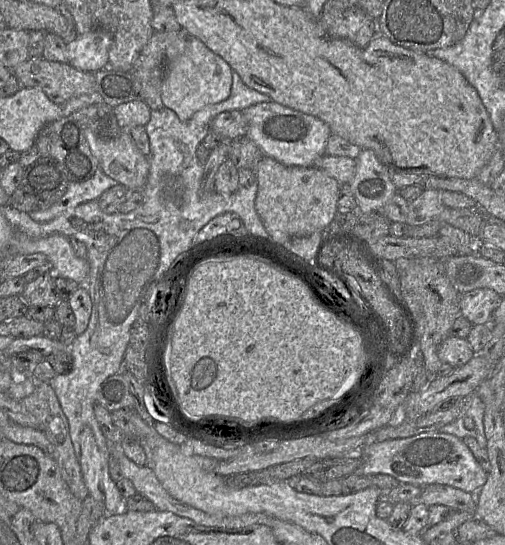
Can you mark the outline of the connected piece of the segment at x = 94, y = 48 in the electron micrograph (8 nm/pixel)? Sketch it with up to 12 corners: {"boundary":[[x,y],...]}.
{"boundary":[[95,30],[67,43],[71,66],[109,67],[112,36]]}

